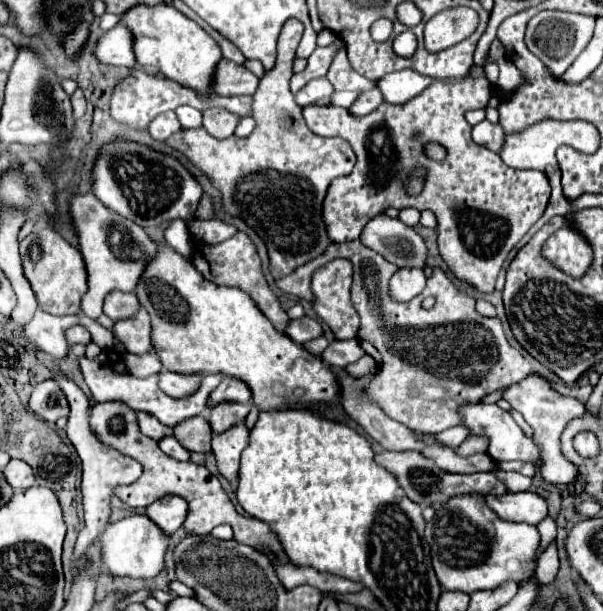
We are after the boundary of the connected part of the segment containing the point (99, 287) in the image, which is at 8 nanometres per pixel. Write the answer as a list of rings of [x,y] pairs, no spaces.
[[[75,193],[69,197],[69,215],[79,239],[79,249],[85,261],[85,269],[89,275],[89,291],[81,299],[81,309],[87,317],[97,319],[101,315],[101,305],[105,295],[111,289],[133,291],[139,277],[143,275],[143,265],[155,255],[155,243],[143,231],[143,227],[135,225],[127,217],[113,213],[107,209],[93,193]]]

